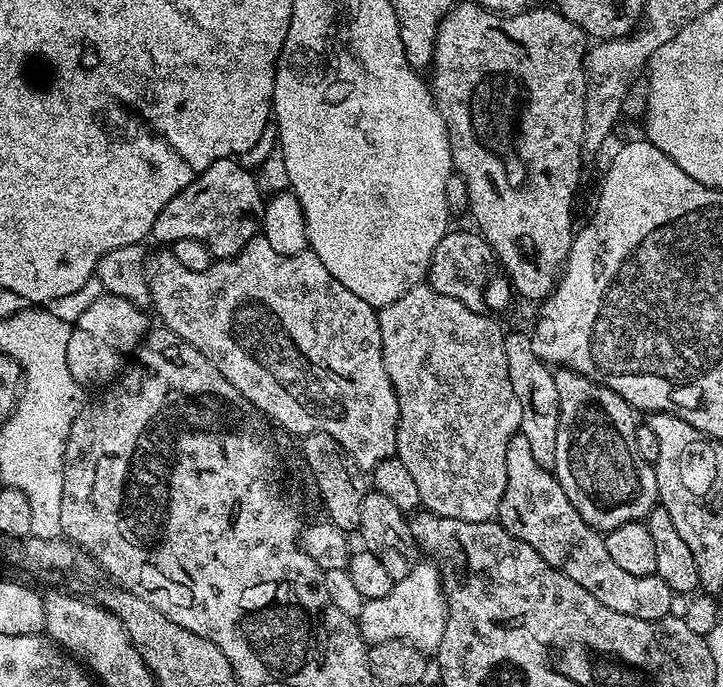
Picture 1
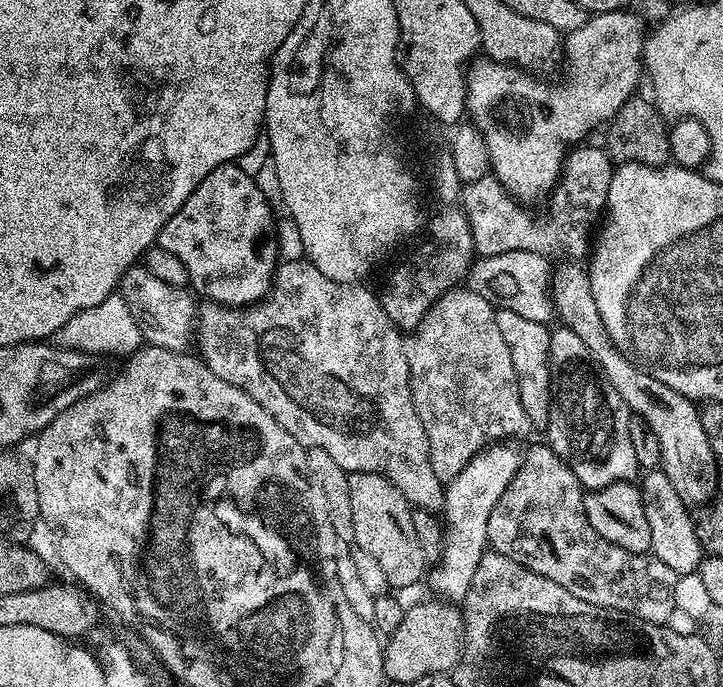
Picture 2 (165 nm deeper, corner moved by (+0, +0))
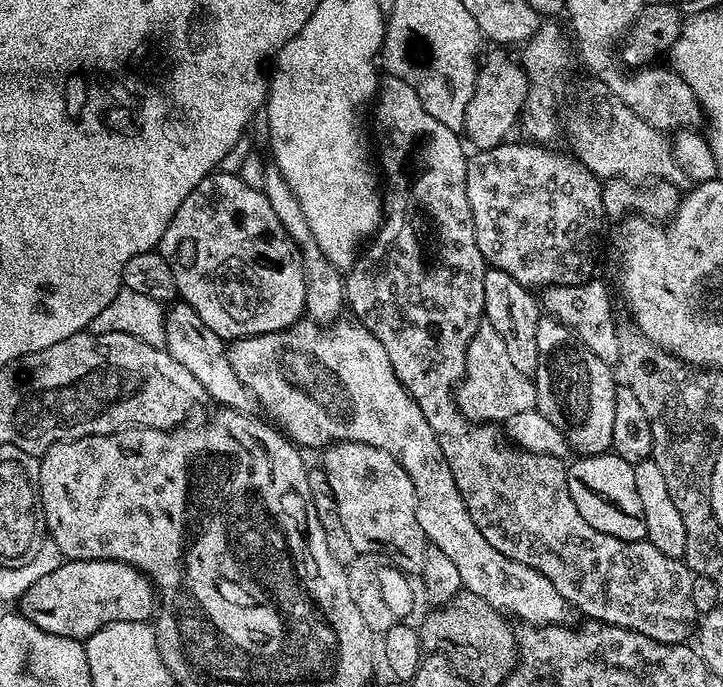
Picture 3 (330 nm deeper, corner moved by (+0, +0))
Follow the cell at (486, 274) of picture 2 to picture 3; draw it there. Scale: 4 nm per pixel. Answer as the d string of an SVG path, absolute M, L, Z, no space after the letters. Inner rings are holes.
M599 278L574 286L554 286L543 289L542 308L551 319L568 327L575 334L576 339L590 350L590 354L602 358L602 362L606 362L609 366L619 364L618 330L616 329L618 320L617 317L612 317L612 296Z

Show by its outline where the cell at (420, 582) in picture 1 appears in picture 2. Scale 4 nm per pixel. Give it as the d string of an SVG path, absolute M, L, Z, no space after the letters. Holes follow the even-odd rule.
M497 442L488 445L481 450L453 480L447 481L444 489L444 506L442 509L442 531L444 533L444 543L442 545L442 555L431 569L430 580L432 576L432 588L437 597L443 598L448 602L463 602L466 594L470 590L470 582L474 582L474 570L478 570L478 562L482 559L488 543L488 523L490 522L490 510L498 506L498 498L502 498L502 493L506 491L506 486L518 474L520 461L522 459L521 449L516 449L517 445L512 442Z

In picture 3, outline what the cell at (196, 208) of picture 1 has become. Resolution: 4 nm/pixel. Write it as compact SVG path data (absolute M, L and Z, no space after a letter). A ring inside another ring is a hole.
M217 170L210 172L206 178L202 178L202 182L198 182L198 186L186 198L186 202L182 202L182 206L178 206L174 218L170 218L160 239L158 251L166 258L170 270L174 274L179 299L194 310L198 310L198 318L202 318L202 322L206 322L206 326L210 326L210 330L214 330L214 334L221 336L225 342L241 340L244 336L257 336L286 330L305 315L306 282L302 274L302 258L298 254L298 246L294 246L294 242L290 242L286 230L282 230L282 222L278 222L278 217L274 214L268 199L264 197L263 191L248 186L238 174Z

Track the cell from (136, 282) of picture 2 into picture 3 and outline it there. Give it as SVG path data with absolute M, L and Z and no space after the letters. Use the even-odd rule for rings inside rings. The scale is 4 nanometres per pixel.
M183 302L169 303L164 314L164 329L164 348L172 355L174 362L186 366L186 370L190 370L194 378L198 378L209 401L217 400L220 408L233 408L235 412L251 413L257 407L250 390L246 390L246 386L238 382L238 374L234 374L234 369L230 367L225 340L214 334L214 330L210 330L210 326L202 322L202 318L198 318L198 310Z

